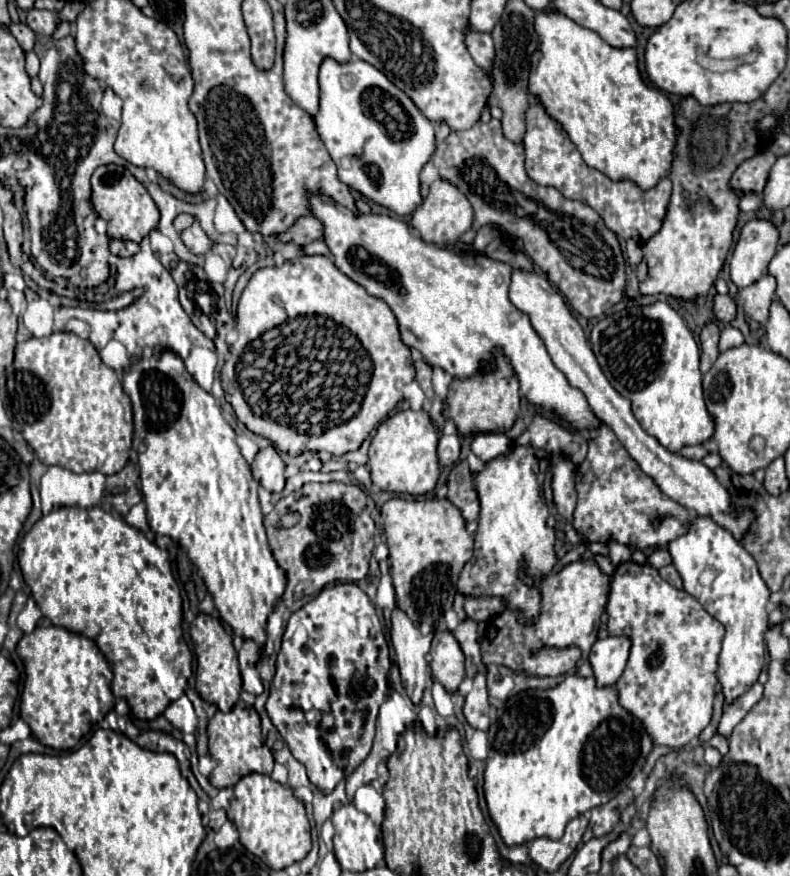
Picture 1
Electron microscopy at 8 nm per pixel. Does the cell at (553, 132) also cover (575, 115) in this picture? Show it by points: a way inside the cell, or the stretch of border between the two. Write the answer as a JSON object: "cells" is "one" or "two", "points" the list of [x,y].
{"cells":"two","points":[[532,98],[542,101],[547,113],[563,125],[563,129],[565,129],[571,141],[581,152],[583,161],[589,167],[596,169]]}

